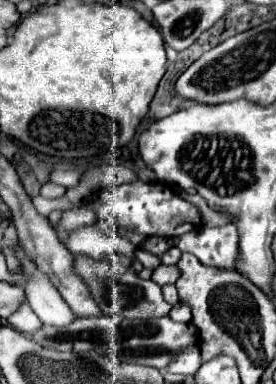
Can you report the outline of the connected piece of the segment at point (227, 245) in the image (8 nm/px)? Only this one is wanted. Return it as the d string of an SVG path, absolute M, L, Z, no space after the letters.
M235 224L221 228L195 228L177 238L175 246L181 252L195 254L203 264L223 270L237 270L239 234Z

